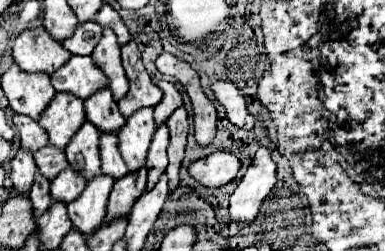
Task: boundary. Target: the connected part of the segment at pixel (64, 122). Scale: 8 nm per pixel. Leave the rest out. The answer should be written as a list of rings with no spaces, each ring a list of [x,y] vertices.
[[[57,93],[51,105],[41,115],[39,127],[47,131],[49,143],[53,147],[65,151],[65,147],[71,143],[73,133],[79,131],[79,125],[83,125],[83,121],[83,101],[69,93]]]

